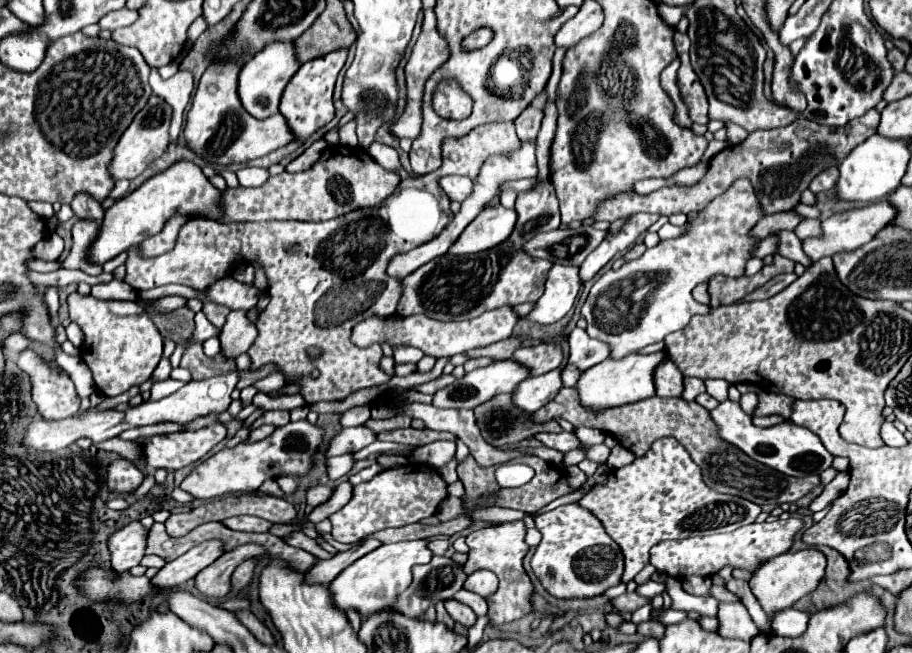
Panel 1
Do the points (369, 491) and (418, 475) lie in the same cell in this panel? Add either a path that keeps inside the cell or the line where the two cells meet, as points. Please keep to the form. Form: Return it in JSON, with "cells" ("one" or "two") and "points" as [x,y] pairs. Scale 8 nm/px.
{"cells":"one","points":[[393,477]]}

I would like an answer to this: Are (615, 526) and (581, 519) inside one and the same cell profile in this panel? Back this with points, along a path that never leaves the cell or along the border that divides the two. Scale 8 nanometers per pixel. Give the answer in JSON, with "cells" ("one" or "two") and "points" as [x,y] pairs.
{"cells":"two","points":[[578,503],[583,509],[588,510],[588,512],[591,512],[600,520],[608,536],[611,536],[614,542],[620,546],[625,560],[622,582]]}

